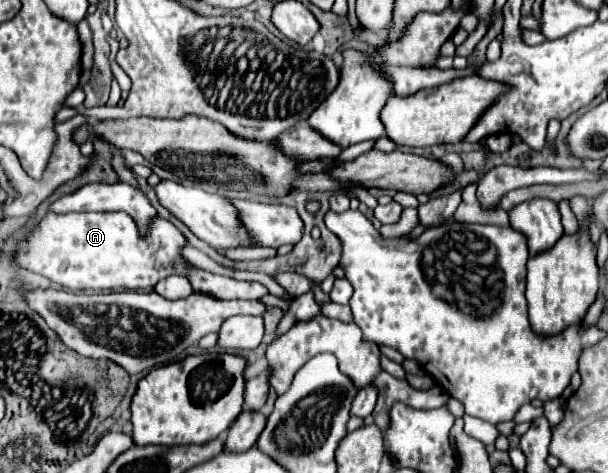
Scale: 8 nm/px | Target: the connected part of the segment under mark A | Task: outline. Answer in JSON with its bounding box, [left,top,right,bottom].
[17,213,269,299]

